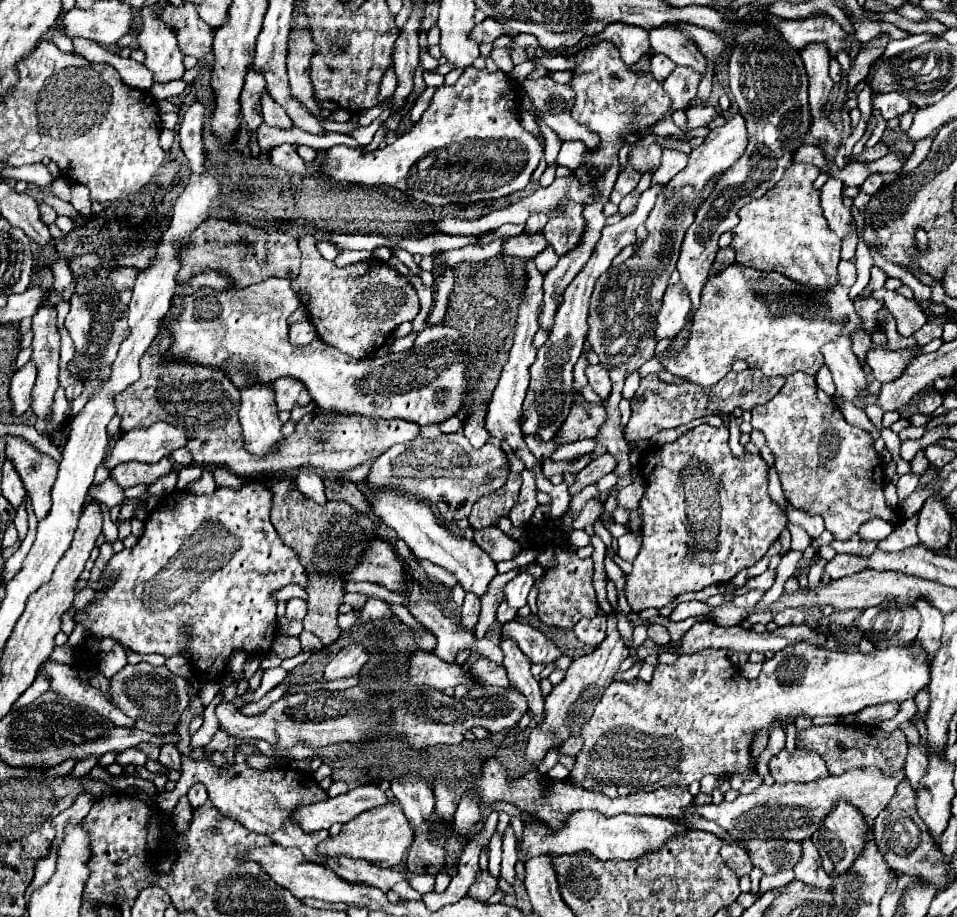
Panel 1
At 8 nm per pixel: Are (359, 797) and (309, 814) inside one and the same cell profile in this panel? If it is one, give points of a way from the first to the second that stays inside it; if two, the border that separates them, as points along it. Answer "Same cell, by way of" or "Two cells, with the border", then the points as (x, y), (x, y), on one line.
Same cell, by way of (351, 798), (323, 810), (309, 818)

